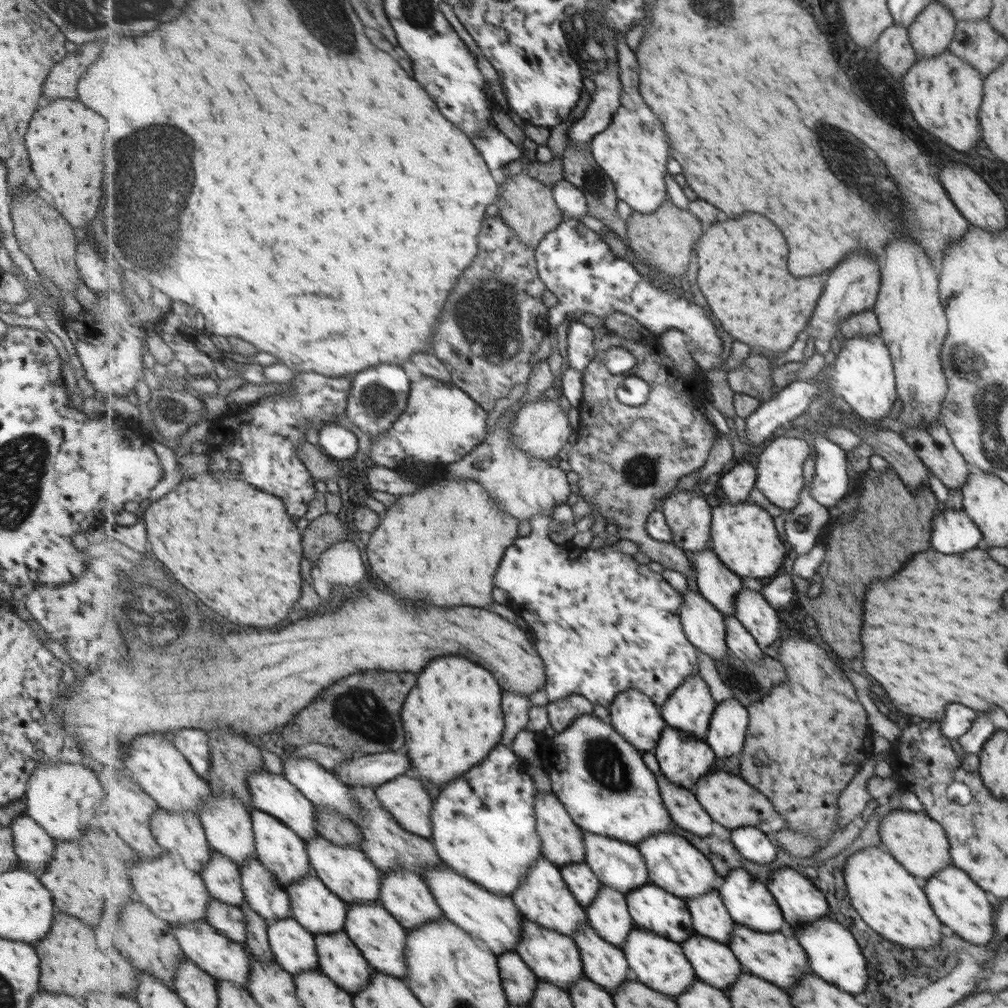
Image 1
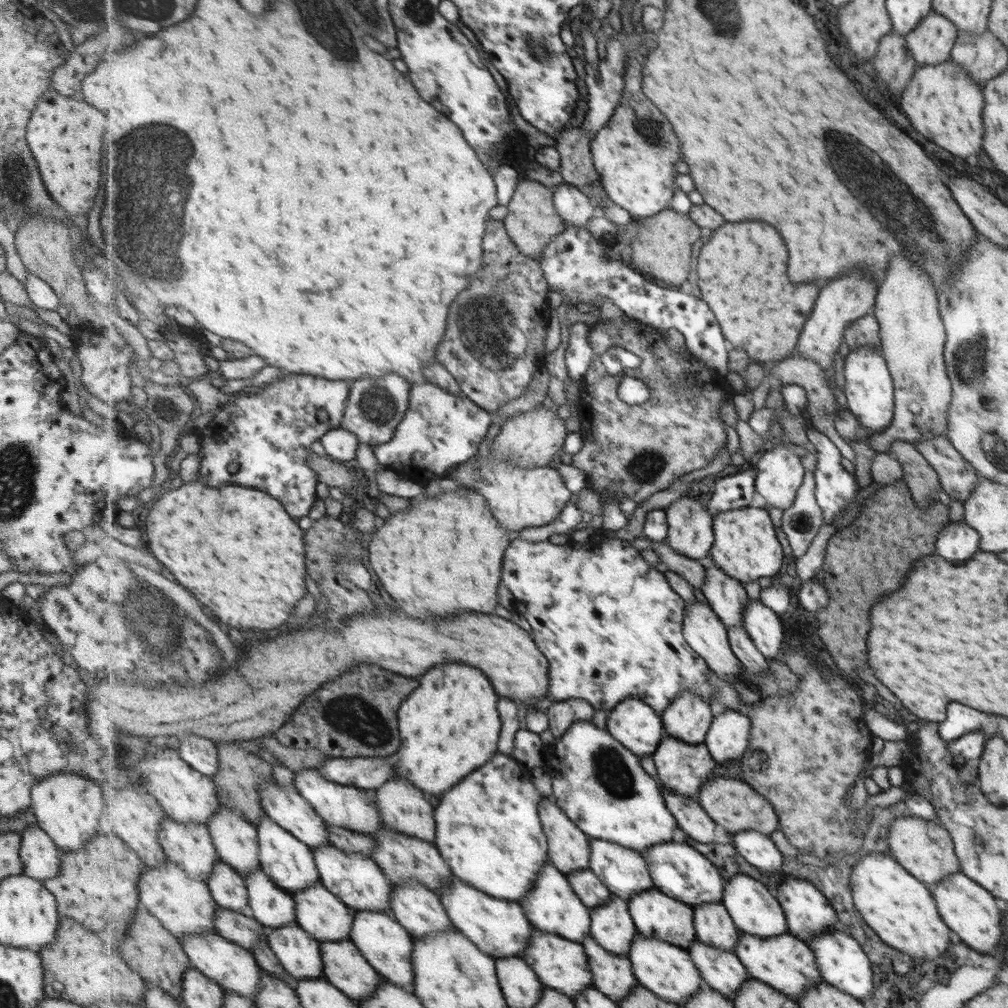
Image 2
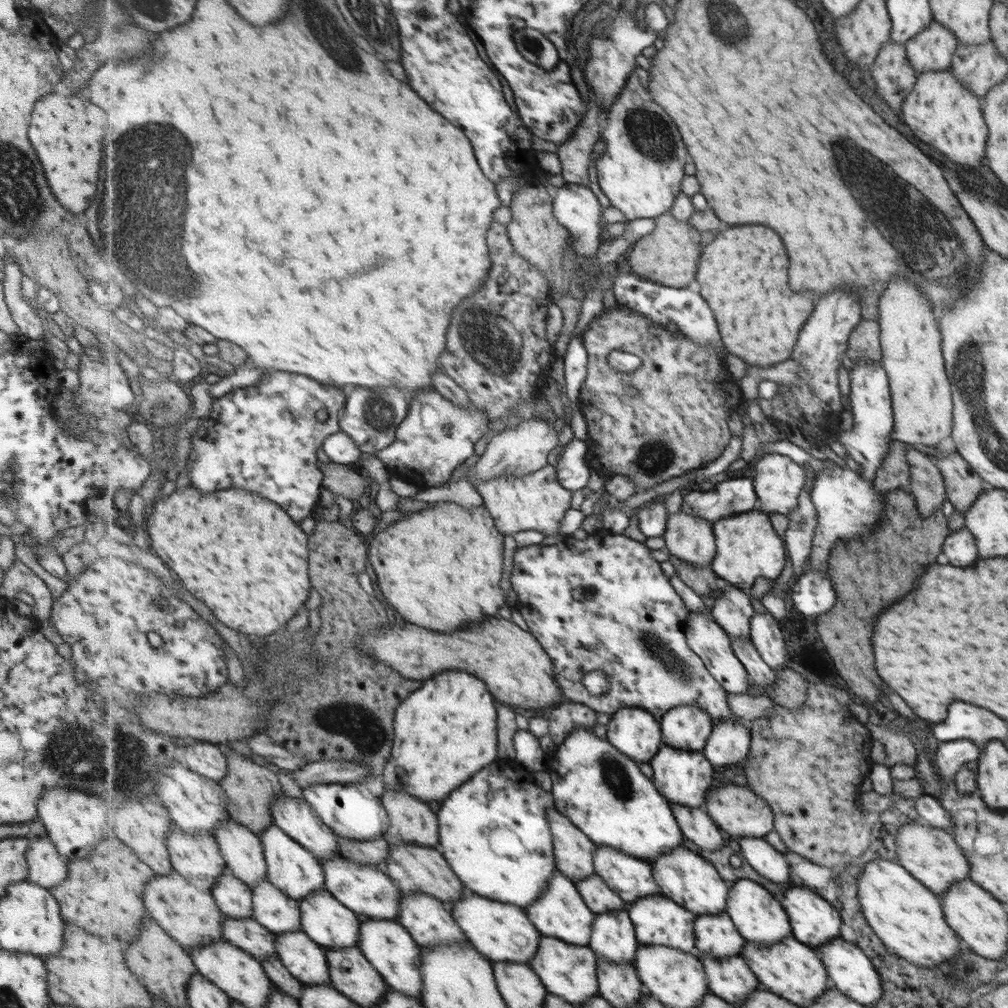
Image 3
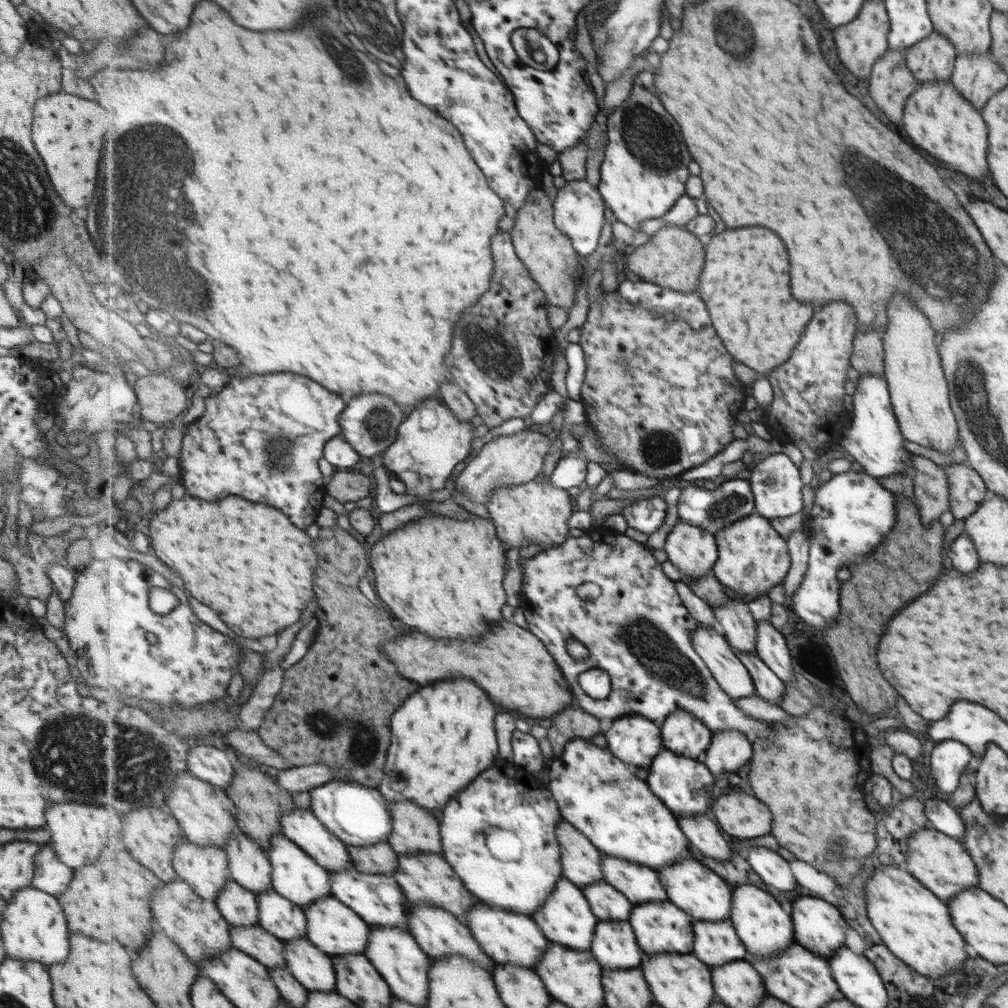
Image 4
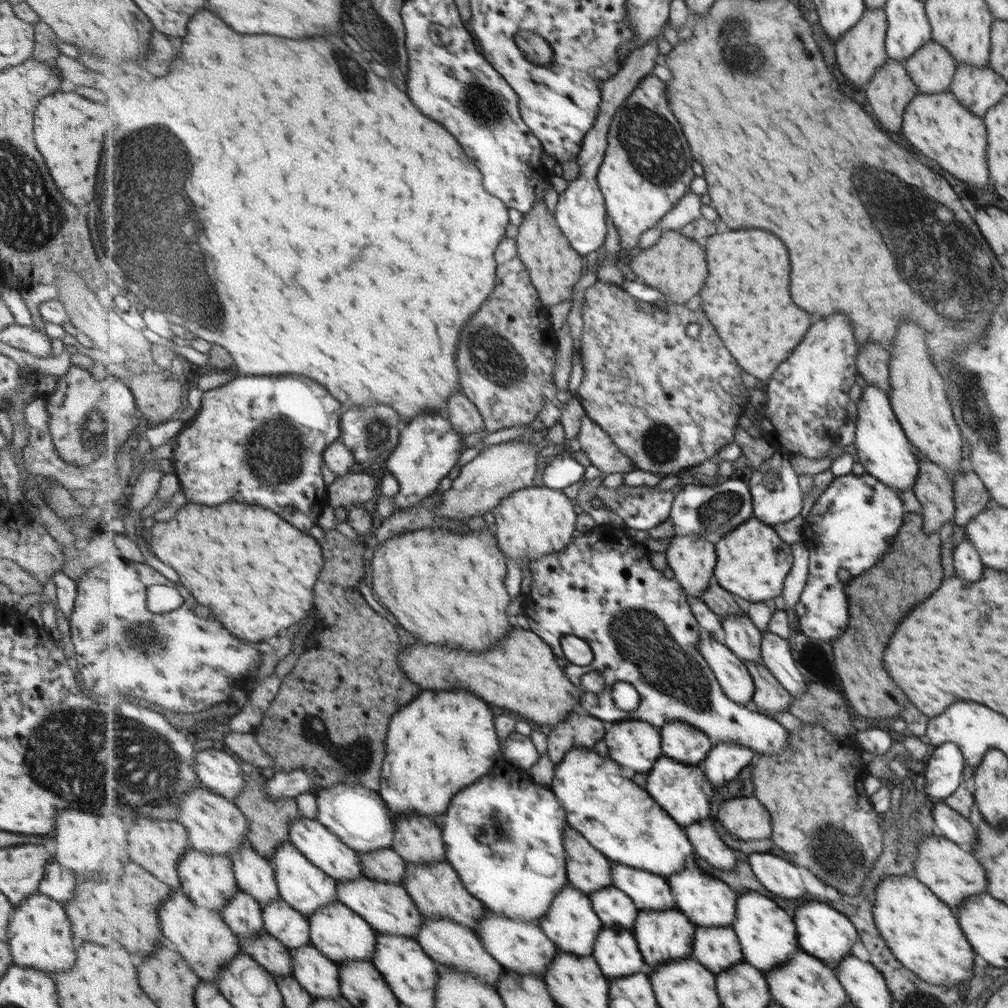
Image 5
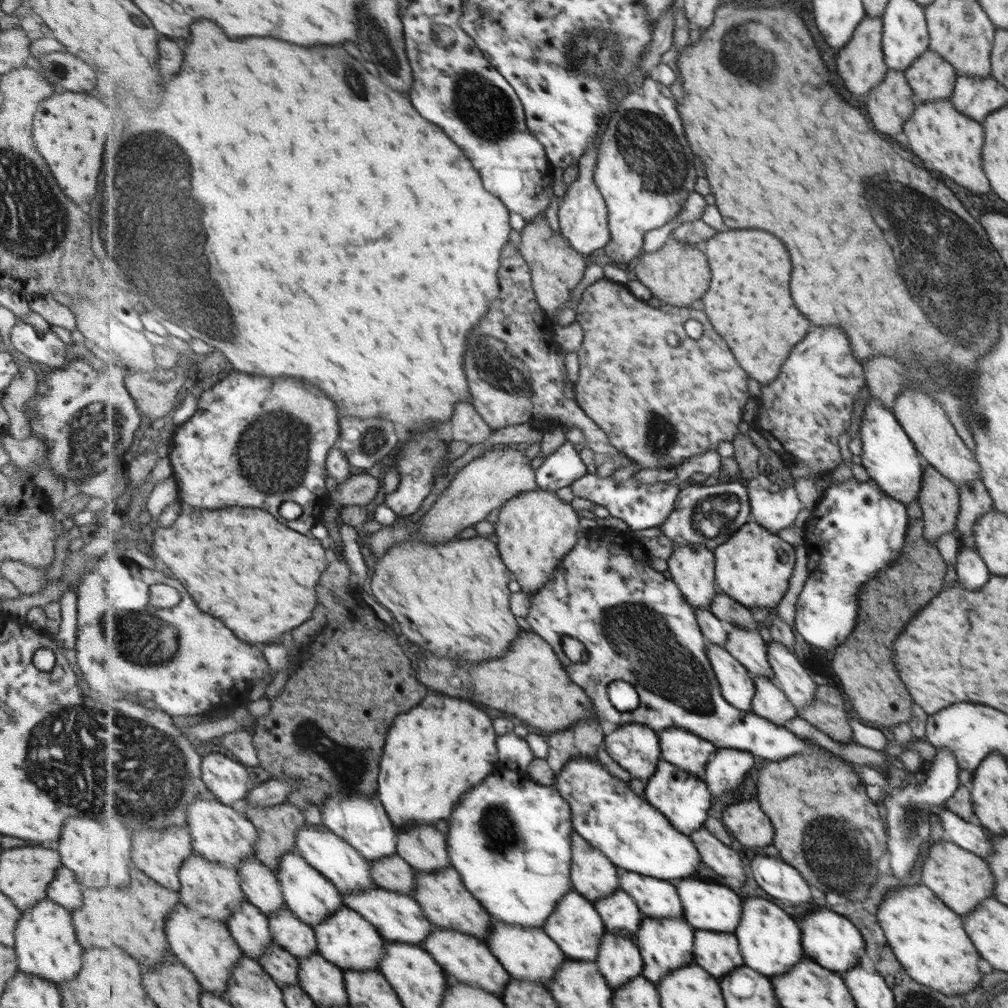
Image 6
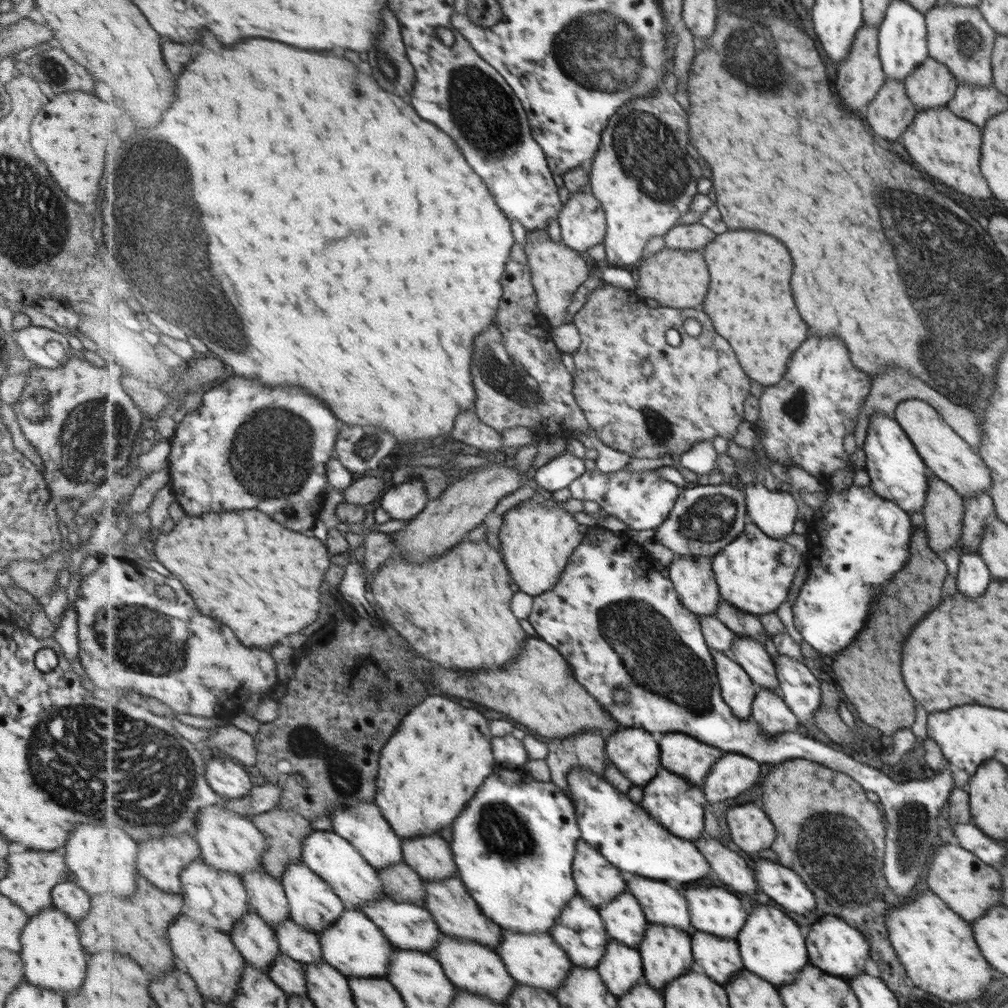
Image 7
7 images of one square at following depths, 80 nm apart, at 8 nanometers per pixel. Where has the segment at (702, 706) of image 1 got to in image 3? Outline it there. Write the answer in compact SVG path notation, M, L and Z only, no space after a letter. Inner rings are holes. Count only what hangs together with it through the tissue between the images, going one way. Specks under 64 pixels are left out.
M680 704L659 720L664 742L679 750L704 751L714 729L714 718L699 705Z

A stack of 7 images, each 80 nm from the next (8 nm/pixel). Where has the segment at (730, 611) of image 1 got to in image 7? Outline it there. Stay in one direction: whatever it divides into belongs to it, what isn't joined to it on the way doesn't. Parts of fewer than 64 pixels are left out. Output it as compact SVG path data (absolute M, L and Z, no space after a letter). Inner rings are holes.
M737 635L733 646L734 658L756 682L757 688L766 688L779 694L777 672L765 644L755 638Z

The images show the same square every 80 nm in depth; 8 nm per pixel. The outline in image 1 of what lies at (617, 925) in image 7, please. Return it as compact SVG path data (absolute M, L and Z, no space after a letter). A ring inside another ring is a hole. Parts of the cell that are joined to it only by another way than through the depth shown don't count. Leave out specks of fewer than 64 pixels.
M586 861L571 863L560 869L567 886L572 889L573 895L585 908L588 907L601 892L603 884L599 877Z

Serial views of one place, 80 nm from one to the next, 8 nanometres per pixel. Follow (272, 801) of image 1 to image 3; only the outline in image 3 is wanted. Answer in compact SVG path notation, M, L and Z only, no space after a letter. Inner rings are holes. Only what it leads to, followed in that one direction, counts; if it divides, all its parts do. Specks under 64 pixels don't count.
M281 795L278 796L274 803L272 804L272 815L274 816L274 823L282 828L289 836L292 836L297 842L305 845L313 854L319 859L330 859L331 857L339 857L342 852L340 852L340 844L337 840L338 835L334 830L324 823L324 820L316 813L316 810L308 803L308 800L302 798L291 798L289 796Z

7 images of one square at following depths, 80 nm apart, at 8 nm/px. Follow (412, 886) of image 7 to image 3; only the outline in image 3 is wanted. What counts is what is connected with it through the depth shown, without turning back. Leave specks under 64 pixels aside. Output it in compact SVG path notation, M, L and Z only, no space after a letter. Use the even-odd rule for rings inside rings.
M338 835L337 840L343 857L360 865L377 865L384 868L390 847L390 843L384 838L362 841Z

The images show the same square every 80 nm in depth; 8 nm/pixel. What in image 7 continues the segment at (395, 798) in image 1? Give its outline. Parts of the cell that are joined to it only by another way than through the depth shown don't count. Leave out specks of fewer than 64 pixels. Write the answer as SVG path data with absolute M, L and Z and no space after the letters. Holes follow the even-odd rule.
M439 834L403 839L402 852L404 853L404 861L409 866L412 866L427 881L443 880L453 875L459 876L451 844L441 838Z

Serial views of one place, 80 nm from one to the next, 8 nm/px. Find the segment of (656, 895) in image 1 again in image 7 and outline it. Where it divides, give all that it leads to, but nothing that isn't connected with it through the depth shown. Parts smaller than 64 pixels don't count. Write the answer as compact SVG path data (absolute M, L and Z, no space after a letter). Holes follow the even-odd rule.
M651 923L646 928L645 938L640 944L640 953L644 962L644 981L662 992L669 982L687 974L696 967L692 949L692 936L683 929Z

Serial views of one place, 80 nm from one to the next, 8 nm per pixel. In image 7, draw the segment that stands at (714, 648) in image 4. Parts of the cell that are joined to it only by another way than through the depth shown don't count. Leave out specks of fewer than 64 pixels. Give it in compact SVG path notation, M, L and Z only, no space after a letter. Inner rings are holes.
M712 649L722 696L740 719L746 721L752 716L752 706L758 693L756 682L745 672L736 659Z

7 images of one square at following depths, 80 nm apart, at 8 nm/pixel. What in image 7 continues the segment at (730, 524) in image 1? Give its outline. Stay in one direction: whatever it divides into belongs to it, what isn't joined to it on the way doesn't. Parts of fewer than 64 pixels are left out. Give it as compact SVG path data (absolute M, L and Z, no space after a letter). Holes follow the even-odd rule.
M750 521L745 530L722 548L712 561L722 598L733 603L741 612L755 616L775 612L779 608L789 592L797 564L799 556L795 554L793 546L789 546L784 540L771 538Z

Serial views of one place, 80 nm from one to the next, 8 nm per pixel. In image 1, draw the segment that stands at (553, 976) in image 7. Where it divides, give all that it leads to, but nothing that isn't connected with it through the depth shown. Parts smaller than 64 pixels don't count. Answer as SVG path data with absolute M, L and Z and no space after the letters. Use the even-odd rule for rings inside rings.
M445 863L429 869L424 874L424 879L447 919L470 932L475 938L484 940L497 956L516 950L524 931L525 916L512 896L499 896L489 892Z

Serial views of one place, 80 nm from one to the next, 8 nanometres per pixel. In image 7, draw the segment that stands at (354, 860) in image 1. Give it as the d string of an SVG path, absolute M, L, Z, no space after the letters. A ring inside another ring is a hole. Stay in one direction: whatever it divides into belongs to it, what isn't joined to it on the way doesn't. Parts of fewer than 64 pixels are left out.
M385 894L384 897L364 904L360 910L377 924L394 946L399 946L399 948L431 952L439 939L443 938L443 932L439 930L439 926L437 926L429 909L422 905L413 904L411 901L397 902L393 897Z

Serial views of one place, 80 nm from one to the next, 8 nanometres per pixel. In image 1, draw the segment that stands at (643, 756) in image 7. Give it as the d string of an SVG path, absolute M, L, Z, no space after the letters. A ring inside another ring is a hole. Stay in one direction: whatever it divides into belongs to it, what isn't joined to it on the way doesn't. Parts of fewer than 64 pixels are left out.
M632 688L616 696L609 708L611 724L620 732L637 750L643 753L656 752L661 735L668 726L662 716L662 711L656 702L641 689Z

